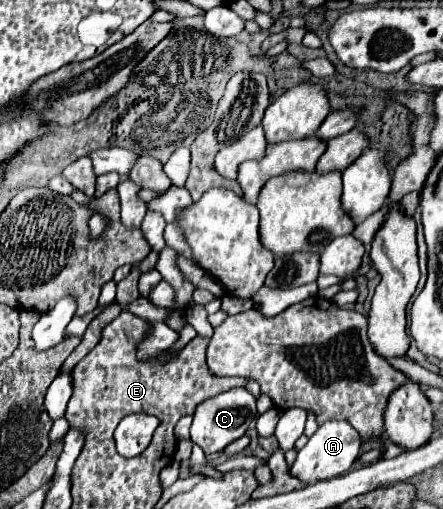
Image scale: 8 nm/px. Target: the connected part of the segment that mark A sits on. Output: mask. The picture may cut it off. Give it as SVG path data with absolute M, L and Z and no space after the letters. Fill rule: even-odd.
M330 420L322 424L316 434L308 440L308 444L298 452L294 464L290 466L290 476L298 478L304 484L314 484L318 480L330 480L334 476L344 474L346 470L352 468L360 452L360 438L358 432L348 424L348 422L336 422Z

